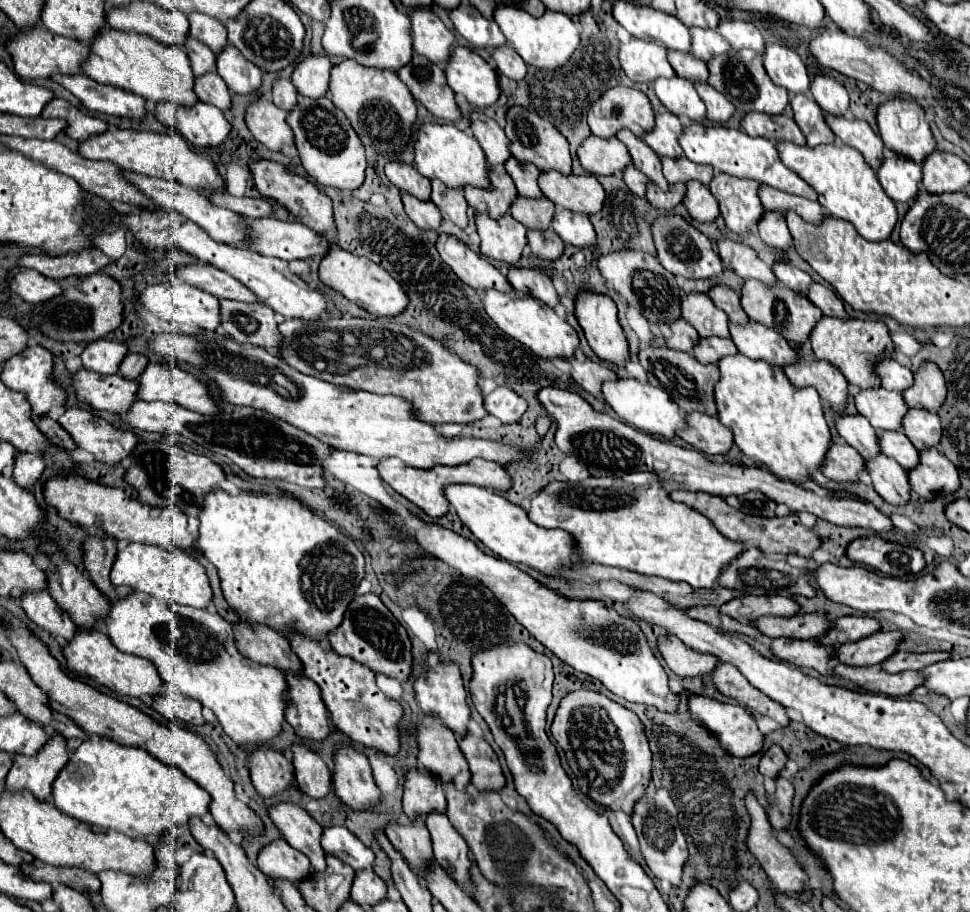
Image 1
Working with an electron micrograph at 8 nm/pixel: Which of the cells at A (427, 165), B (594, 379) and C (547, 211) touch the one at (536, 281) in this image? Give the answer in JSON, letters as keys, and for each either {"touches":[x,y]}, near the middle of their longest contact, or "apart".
{"A":"apart","B":"apart","C":"apart"}

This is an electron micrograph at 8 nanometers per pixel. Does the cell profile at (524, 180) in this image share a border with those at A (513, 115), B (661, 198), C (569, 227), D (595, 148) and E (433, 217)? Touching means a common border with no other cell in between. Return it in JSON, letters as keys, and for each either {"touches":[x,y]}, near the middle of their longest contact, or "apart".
{"A":{"touches":[526,161]},"B":"apart","C":"apart","D":"apart","E":"apart"}

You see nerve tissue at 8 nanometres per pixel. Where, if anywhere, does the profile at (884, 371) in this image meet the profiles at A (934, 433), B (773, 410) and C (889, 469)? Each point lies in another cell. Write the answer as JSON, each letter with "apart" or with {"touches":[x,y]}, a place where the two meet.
{"A":"apart","B":"apart","C":"apart"}

